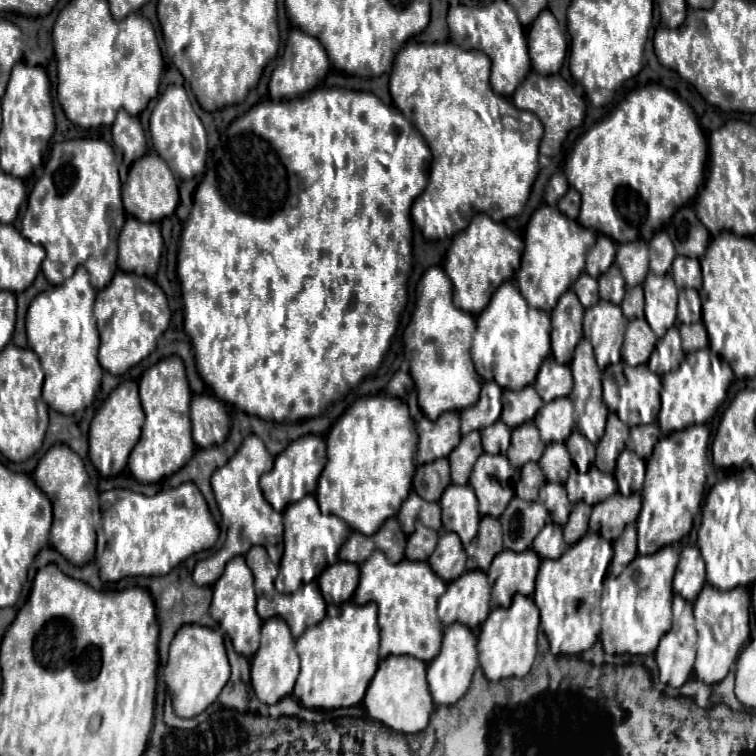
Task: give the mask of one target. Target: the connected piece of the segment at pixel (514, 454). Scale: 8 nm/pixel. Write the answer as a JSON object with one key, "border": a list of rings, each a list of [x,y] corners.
{"border":[[[525,422],[523,426],[513,428],[507,458],[515,470],[519,470],[525,462],[537,462],[543,456],[543,450],[545,444],[541,442],[539,430],[535,430],[533,422]]]}

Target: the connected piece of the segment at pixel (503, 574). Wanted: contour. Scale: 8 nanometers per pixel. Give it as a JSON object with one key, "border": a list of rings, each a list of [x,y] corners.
{"border":[[[513,550],[499,552],[491,568],[487,570],[489,582],[491,582],[491,606],[509,606],[511,598],[515,594],[531,596],[535,590],[535,578],[539,572],[541,558],[535,554],[535,550],[525,550],[515,554]]]}

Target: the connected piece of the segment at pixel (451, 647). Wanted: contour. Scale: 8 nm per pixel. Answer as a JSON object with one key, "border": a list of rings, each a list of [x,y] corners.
{"border":[[[453,622],[451,626],[445,628],[443,646],[441,646],[439,656],[435,660],[431,660],[427,666],[427,682],[429,682],[433,702],[437,706],[449,706],[449,704],[455,704],[459,698],[463,698],[477,666],[479,666],[477,638],[473,636],[473,632],[467,626]]]}

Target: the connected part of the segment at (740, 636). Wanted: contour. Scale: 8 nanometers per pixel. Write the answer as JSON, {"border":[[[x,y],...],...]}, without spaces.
{"border":[[[709,584],[703,586],[701,594],[693,602],[695,612],[695,626],[699,632],[697,640],[697,660],[695,660],[695,678],[705,684],[721,682],[733,662],[739,656],[739,650],[749,640],[749,592],[743,586],[733,590],[717,590]]]}

